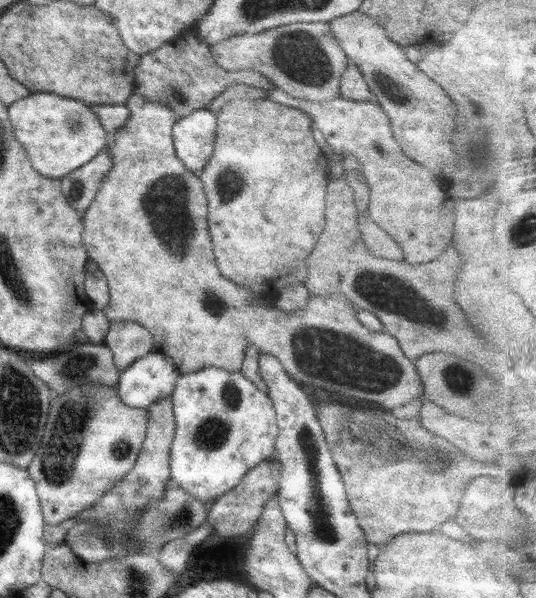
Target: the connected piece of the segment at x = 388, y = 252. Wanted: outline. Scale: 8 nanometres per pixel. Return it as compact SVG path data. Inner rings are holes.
M358 214L358 220L360 220L358 226L360 226L360 232L362 232L362 240L374 256L392 258L392 260L402 260L404 258L404 252L400 252L398 244L380 226L376 226L368 218L368 214Z

